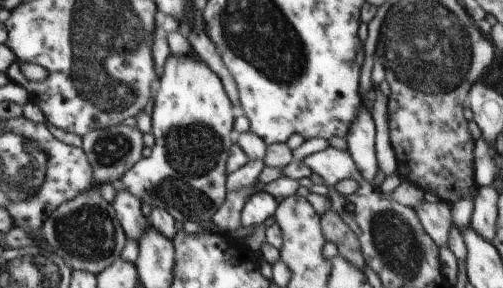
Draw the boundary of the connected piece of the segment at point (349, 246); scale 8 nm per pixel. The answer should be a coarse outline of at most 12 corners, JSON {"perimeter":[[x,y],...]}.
{"perimeter":[[336,211],[321,215],[325,241],[360,270],[367,266],[358,237]]}

